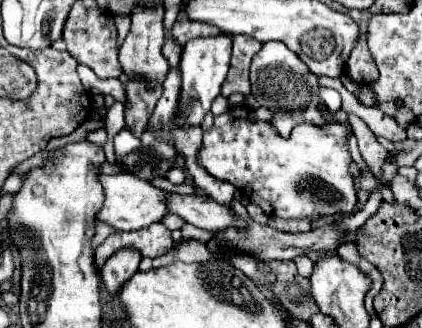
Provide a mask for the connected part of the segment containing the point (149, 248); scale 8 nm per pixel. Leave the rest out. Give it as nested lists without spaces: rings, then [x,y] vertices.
[[[163,224],[149,226],[147,230],[135,230],[135,232],[115,232],[111,234],[101,246],[95,250],[95,264],[101,268],[115,252],[123,248],[133,248],[141,256],[157,258],[169,250],[173,250],[177,244],[171,238],[171,230],[167,230]]]

